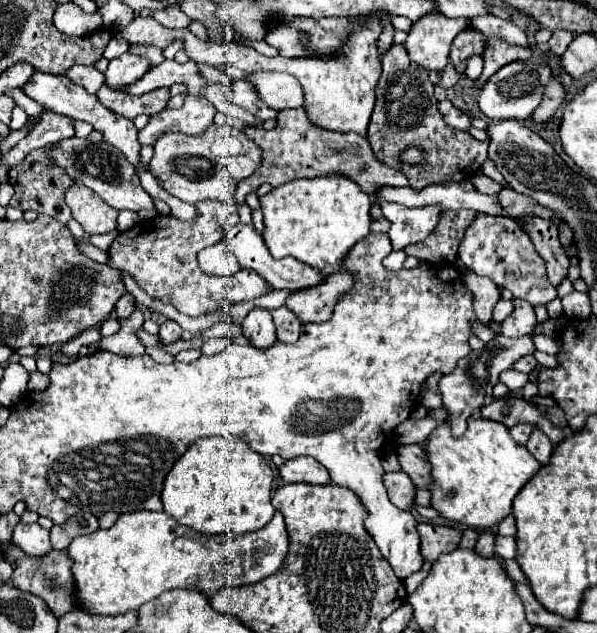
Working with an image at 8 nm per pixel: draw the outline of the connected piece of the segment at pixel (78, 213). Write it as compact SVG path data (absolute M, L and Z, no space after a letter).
M72 185L66 193L66 203L72 209L72 217L92 235L110 233L118 227L118 211L110 207L102 197L84 185Z

